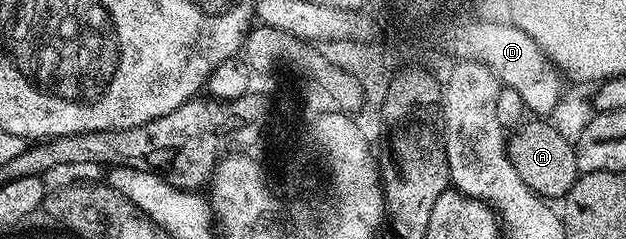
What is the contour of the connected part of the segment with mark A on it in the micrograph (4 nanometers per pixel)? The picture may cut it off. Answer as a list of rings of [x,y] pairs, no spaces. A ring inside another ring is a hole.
[[[535,122],[539,123],[525,123],[510,139],[508,136],[509,164],[532,191],[549,201],[560,200],[578,177],[577,152],[574,144],[561,136],[548,122]]]

